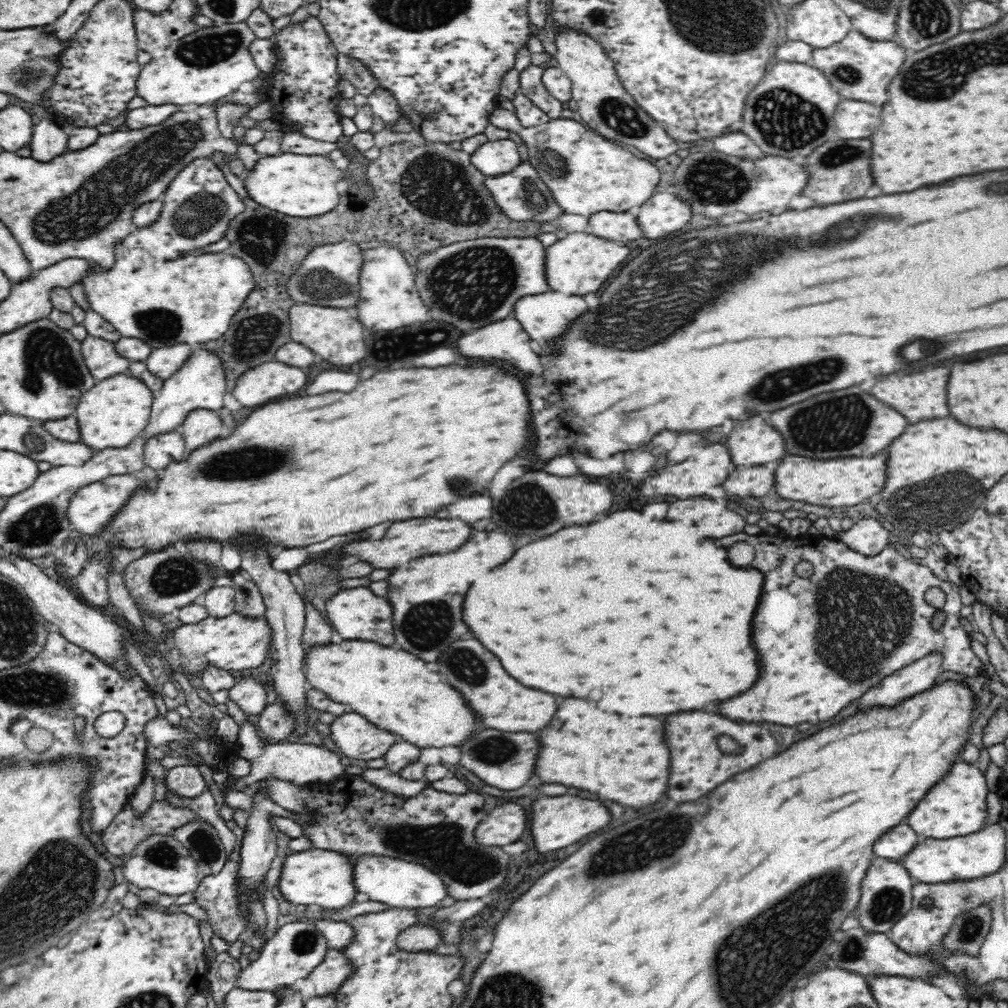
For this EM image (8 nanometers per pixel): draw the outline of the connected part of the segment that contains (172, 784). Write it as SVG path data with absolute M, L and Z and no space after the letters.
M176 766L168 771L168 787L180 796L194 798L208 788L208 775L204 769L192 766Z

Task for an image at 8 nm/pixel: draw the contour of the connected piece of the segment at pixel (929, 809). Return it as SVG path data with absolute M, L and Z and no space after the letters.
M960 760L938 784L930 787L928 794L916 804L916 810L912 810L905 822L923 839L945 839L972 834L983 829L988 791L982 772Z

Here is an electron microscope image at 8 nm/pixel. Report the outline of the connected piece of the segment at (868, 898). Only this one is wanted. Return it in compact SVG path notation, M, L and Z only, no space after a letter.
M874 857L864 874L861 883L860 900L856 908L852 910L853 915L859 922L859 926L866 933L886 933L903 918L910 906L914 904L912 900L912 888L914 880L910 873L899 861L893 861L890 858Z

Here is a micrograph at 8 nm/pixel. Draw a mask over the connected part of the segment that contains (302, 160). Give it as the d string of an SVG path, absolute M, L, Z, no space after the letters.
M281 153L262 155L252 169L244 170L239 178L243 180L247 195L256 204L289 217L310 218L339 206L340 192L336 189L336 182L340 176L342 171L328 156Z

